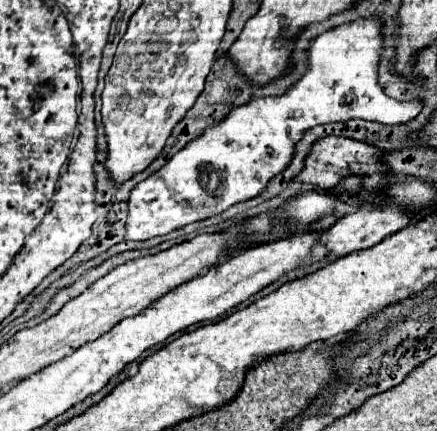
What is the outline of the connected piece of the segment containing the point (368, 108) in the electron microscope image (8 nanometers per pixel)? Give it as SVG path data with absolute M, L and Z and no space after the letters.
M380 16L370 18L356 18L348 24L334 26L326 30L324 34L318 34L310 40L310 46L306 50L308 54L308 66L304 76L290 86L282 96L264 96L264 98L252 98L250 102L232 108L220 124L214 124L212 128L206 128L196 140L190 140L178 154L174 154L158 172L148 176L144 182L138 182L128 198L128 216L126 216L126 238L128 240L148 240L154 236L168 234L176 228L182 228L190 222L204 220L210 216L216 216L224 212L228 206L254 198L260 194L268 180L274 178L278 172L282 172L294 152L294 144L302 138L302 132L306 128L312 128L316 124L326 122L342 122L350 118L362 118L362 120L374 120L382 124L402 124L420 112L420 102L408 102L402 104L394 98L388 98L378 82L378 64L380 56L384 52L384 24Z

